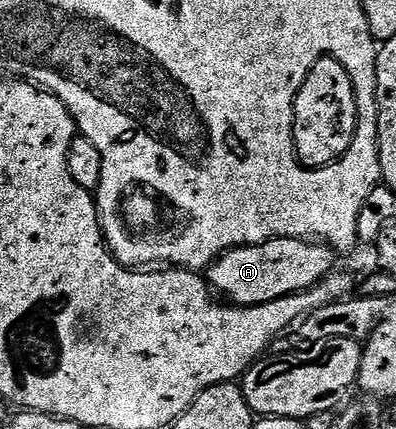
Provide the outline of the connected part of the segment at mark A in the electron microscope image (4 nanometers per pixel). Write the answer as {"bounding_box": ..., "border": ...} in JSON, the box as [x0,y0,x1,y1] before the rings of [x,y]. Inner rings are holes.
{"bounding_box":[205,239,336,307],"border":[[[270,239],[252,247],[232,247],[211,264],[205,278],[212,292],[228,304],[252,307],[307,291],[331,274],[336,266],[335,258],[336,252],[322,241]]]}

